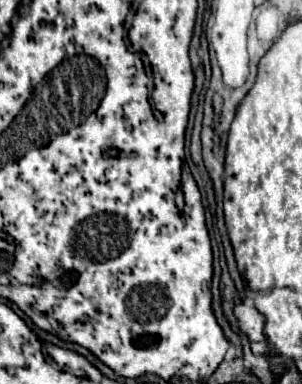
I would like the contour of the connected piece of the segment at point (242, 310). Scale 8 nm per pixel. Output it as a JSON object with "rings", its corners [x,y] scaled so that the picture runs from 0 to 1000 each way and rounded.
{"rings":[[[795,789],[781,794],[775,805],[775,826],[781,826],[781,841],[788,841],[788,857],[815,867],[815,878],[828,888],[881,888],[881,878],[868,878],[868,820],[841,805],[834,789]]]}

